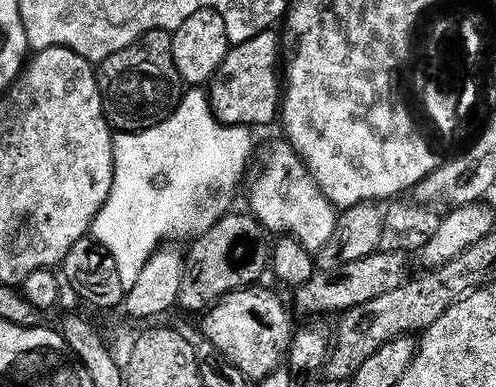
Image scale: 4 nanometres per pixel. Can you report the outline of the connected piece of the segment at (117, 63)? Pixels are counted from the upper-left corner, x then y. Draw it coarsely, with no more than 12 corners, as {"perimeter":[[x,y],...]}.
{"perimeter":[[173,32],[100,61],[109,120],[171,118],[183,99]]}

